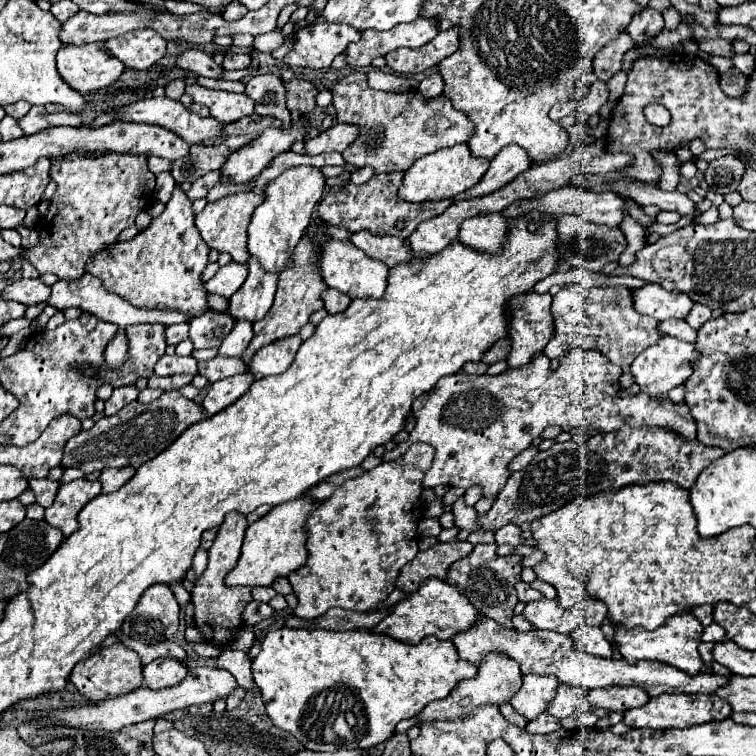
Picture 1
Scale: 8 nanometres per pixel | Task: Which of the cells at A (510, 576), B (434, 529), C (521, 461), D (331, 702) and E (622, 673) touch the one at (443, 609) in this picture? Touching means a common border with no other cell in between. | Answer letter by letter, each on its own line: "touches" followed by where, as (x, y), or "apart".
A: touches (465, 596)
B: apart
C: apart
D: touches (410, 643)
E: touches (468, 630)

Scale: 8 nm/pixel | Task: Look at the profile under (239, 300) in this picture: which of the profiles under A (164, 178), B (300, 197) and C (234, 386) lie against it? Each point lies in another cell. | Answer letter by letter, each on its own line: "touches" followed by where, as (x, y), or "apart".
A: apart
B: touches (261, 267)
C: apart

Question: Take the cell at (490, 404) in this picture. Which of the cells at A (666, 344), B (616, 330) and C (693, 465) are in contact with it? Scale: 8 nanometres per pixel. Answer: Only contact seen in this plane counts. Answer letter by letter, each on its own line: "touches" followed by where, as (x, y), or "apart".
A: touches (652, 396)
B: touches (598, 351)
C: touches (648, 426)

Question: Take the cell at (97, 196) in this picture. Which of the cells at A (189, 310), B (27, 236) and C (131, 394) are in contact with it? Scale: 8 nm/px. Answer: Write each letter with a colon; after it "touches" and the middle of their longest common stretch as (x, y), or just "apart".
A: touches (95, 253)
B: touches (39, 240)
C: apart

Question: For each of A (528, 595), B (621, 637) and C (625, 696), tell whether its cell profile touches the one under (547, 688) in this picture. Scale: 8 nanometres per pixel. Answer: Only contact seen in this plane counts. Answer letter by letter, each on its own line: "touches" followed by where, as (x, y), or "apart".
A: apart
B: apart
C: apart

